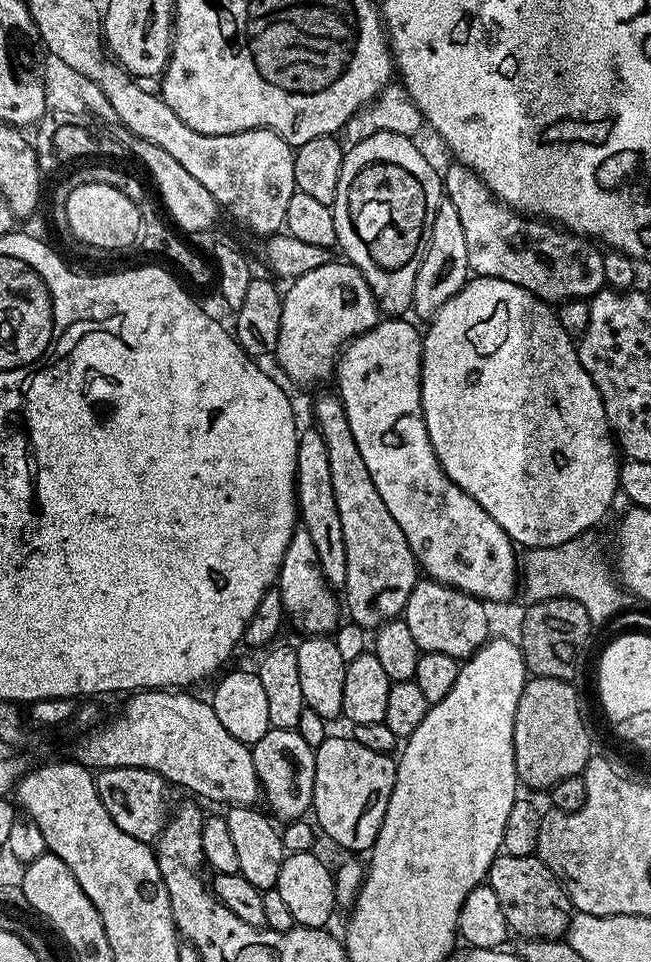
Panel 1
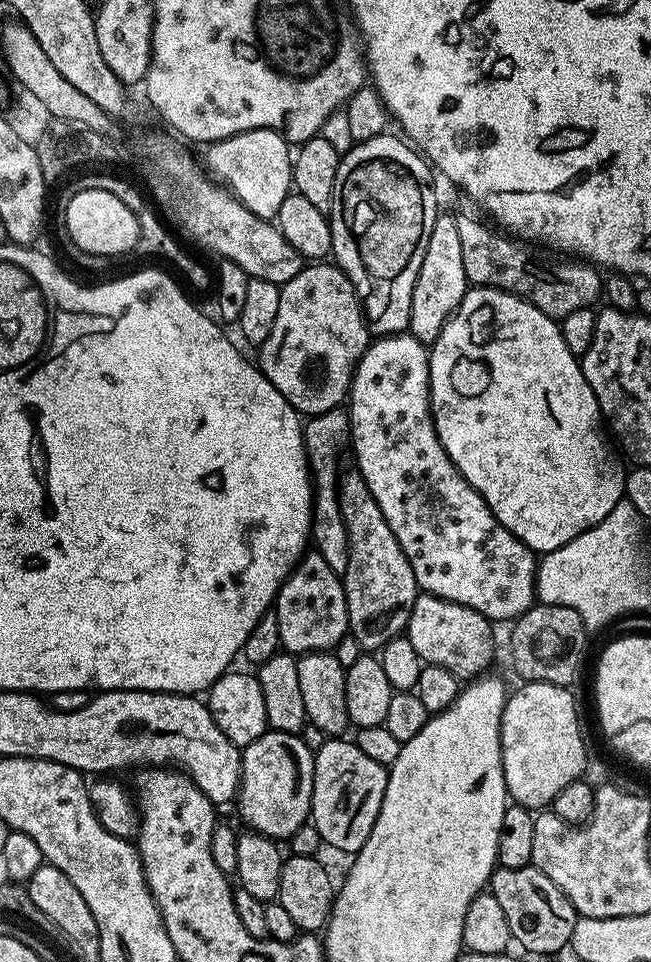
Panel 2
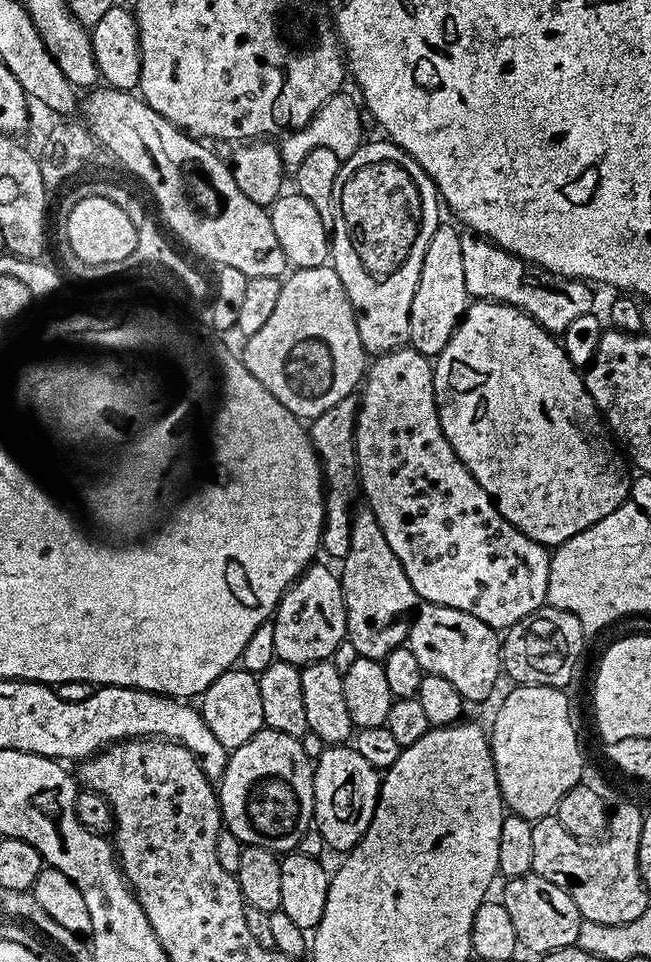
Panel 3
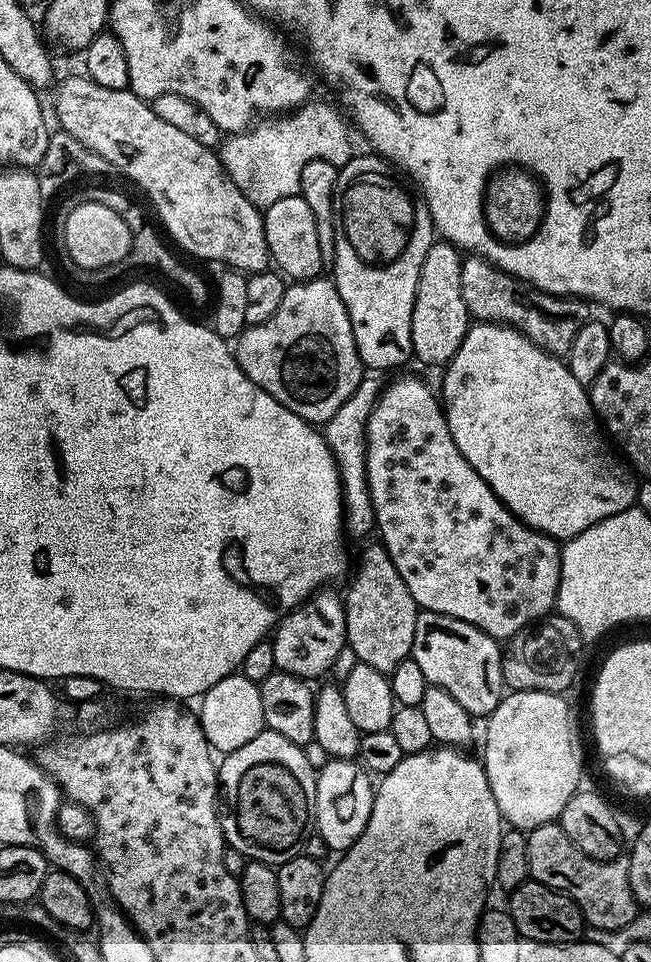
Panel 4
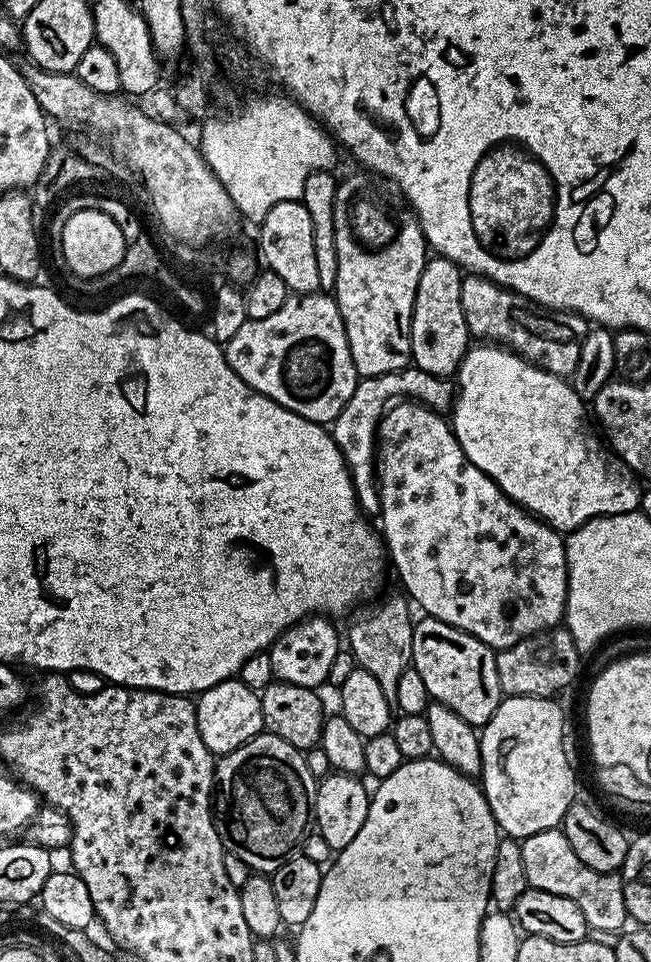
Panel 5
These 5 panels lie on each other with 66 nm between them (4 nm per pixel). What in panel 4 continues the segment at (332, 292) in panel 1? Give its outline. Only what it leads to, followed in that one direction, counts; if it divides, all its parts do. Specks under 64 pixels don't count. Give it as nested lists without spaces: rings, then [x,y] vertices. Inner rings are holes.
[[[317,278],[314,280],[302,280],[289,283],[286,294],[282,294],[282,306],[278,306],[278,310],[274,310],[273,316],[266,318],[266,322],[253,324],[245,328],[234,344],[235,358],[240,364],[240,369],[250,378],[250,382],[254,382],[262,390],[266,390],[279,404],[286,406],[286,410],[298,414],[298,418],[307,420],[308,423],[313,426],[324,425],[334,414],[334,410],[338,410],[338,406],[342,406],[342,402],[346,402],[346,398],[350,398],[350,394],[354,394],[358,382],[366,374],[364,363],[360,361],[358,346],[354,342],[354,330],[350,326],[350,314],[346,314],[346,306],[338,294],[335,279],[324,279],[325,278]]]

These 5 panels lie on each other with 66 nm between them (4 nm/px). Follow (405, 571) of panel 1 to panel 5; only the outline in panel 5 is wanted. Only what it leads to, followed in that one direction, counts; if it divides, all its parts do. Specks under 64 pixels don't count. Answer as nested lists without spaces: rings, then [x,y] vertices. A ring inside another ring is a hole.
[[[403,595],[400,596],[388,596],[381,604],[361,607],[348,628],[348,636],[346,632],[346,644],[355,663],[362,670],[374,674],[378,686],[382,686],[382,694],[386,694],[386,702],[391,705],[395,705],[398,698],[398,678],[402,678],[404,671],[412,667],[414,616],[408,613],[409,601]]]

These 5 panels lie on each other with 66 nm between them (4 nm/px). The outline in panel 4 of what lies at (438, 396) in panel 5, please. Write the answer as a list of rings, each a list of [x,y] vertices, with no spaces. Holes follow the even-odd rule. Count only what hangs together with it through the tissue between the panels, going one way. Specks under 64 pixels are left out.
[[[365,374],[358,382],[354,394],[334,410],[334,414],[324,425],[322,435],[330,454],[336,463],[340,475],[340,493],[344,495],[344,526],[343,531],[352,536],[364,536],[376,526],[376,515],[368,489],[368,475],[366,474],[366,426],[374,406],[384,391],[385,381],[380,381],[376,374]]]

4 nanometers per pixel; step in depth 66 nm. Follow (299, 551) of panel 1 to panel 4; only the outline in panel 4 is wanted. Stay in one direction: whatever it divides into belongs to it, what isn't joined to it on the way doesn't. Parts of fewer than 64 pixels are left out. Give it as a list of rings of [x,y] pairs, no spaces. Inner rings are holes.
[[[320,590],[308,597],[304,603],[285,611],[271,633],[274,662],[277,669],[286,674],[294,674],[309,682],[316,682],[319,676],[327,677],[334,666],[338,652],[342,650],[348,635],[344,602],[339,595]]]

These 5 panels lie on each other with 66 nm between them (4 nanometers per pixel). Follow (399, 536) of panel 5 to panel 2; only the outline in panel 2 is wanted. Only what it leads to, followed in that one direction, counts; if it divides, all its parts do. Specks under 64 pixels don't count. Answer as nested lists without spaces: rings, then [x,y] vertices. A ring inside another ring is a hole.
[[[407,331],[399,332],[396,336],[381,336],[373,339],[367,350],[356,361],[356,369],[352,372],[352,386],[346,397],[347,403],[349,405],[352,403],[352,408],[350,407],[350,448],[351,451],[352,448],[356,451],[355,467],[362,474],[366,486],[370,486],[370,494],[374,494],[374,502],[378,502],[378,510],[382,510],[382,518],[386,518],[386,522],[390,522],[390,530],[394,530],[394,538],[398,538],[398,546],[402,546],[402,554],[406,554],[406,562],[410,562],[410,570],[414,570],[416,586],[421,593],[437,596],[450,602],[458,602],[462,606],[470,606],[470,610],[478,610],[478,614],[482,614],[493,622],[499,622],[499,620],[512,622],[517,616],[527,612],[536,600],[538,556],[514,534],[510,534],[510,530],[506,530],[506,526],[502,526],[498,522],[498,518],[494,518],[494,514],[490,510],[490,506],[486,506],[482,494],[478,494],[478,490],[474,490],[474,486],[470,486],[470,482],[466,482],[466,478],[462,478],[462,474],[454,466],[454,462],[450,462],[432,421],[432,403],[428,389],[430,382],[428,354],[429,349],[426,345]]]

